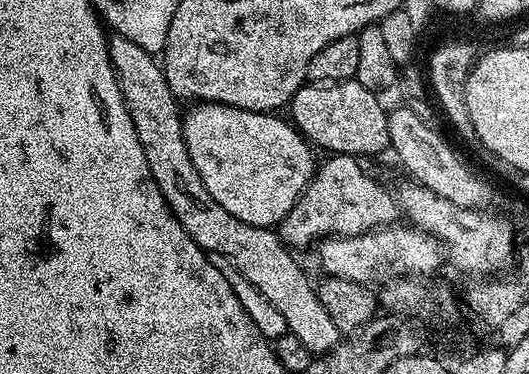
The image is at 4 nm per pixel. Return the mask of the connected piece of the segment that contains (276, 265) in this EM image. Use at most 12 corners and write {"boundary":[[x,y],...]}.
{"boundary":[[108,54],[150,175],[205,253],[226,255],[311,354],[342,335],[279,232],[234,219],[190,163],[161,62]]}

